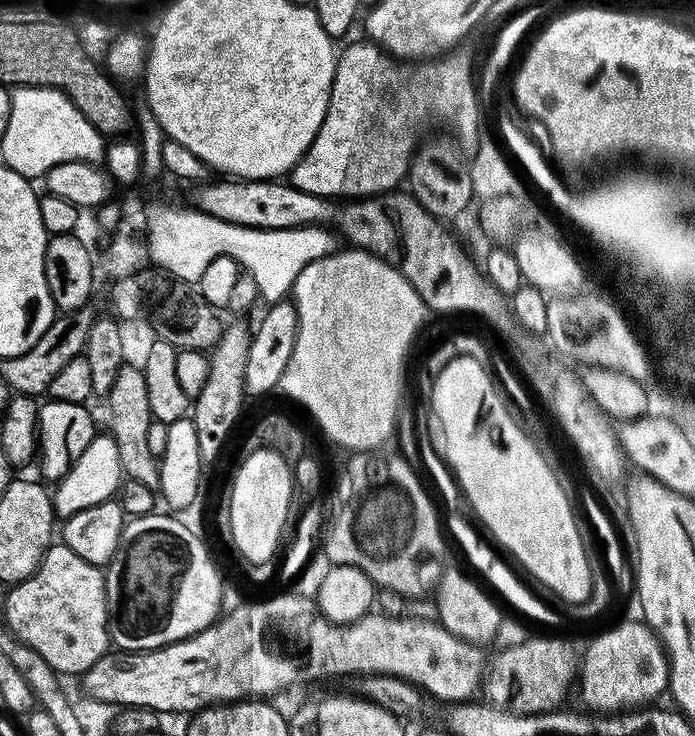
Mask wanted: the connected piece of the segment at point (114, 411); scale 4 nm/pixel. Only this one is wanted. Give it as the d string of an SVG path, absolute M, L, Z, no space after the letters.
M143 367L120 368L103 404L104 412L108 415L107 431L118 446L123 475L129 481L155 489L160 483L160 469L157 457L155 455L152 457L148 453L148 427L153 427L154 421L150 414L150 398L146 398L146 378Z

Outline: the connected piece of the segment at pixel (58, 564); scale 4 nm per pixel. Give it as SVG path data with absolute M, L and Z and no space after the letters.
M62 542L49 545L36 572L20 584L13 585L4 602L3 621L9 631L35 650L59 675L83 674L93 667L110 648L108 638L108 603L104 601L104 572L95 564L88 564L74 550Z

